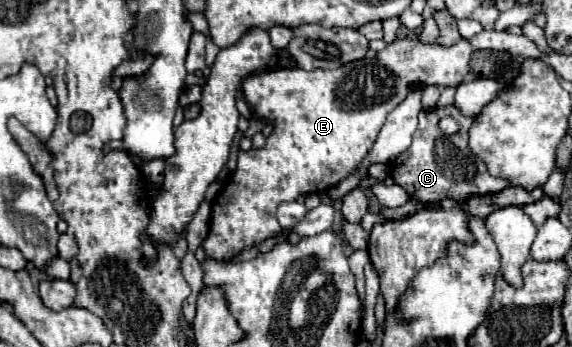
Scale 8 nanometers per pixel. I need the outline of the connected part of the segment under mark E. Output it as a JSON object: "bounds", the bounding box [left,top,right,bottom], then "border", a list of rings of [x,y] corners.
{"bounds":[202,38,472,260],"border":[[[404,38],[386,44],[386,48],[380,50],[374,56],[374,60],[354,60],[336,70],[306,72],[302,68],[278,68],[246,78],[242,84],[246,102],[254,106],[258,116],[274,122],[274,130],[266,138],[266,144],[262,148],[250,148],[248,152],[238,154],[234,184],[230,178],[230,182],[218,192],[218,196],[212,202],[210,232],[202,242],[206,254],[218,260],[230,260],[240,252],[282,234],[282,228],[276,220],[276,208],[280,202],[296,200],[302,194],[322,194],[346,176],[350,176],[372,150],[376,136],[384,126],[384,120],[390,114],[390,110],[394,110],[396,104],[400,104],[402,98],[406,98],[408,86],[412,82],[422,82],[424,86],[458,86],[470,74],[468,62],[472,52],[472,44],[464,38],[460,38],[460,42],[456,42],[450,48],[438,44],[422,44],[416,38]]]}

